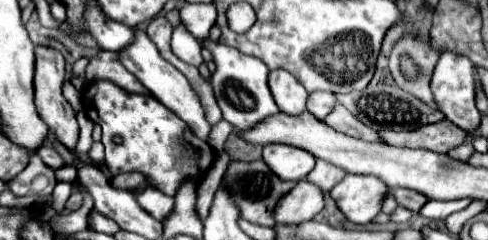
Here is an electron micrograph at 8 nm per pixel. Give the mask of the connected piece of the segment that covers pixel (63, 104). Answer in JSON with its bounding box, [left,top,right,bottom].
[35,47,79,149]

